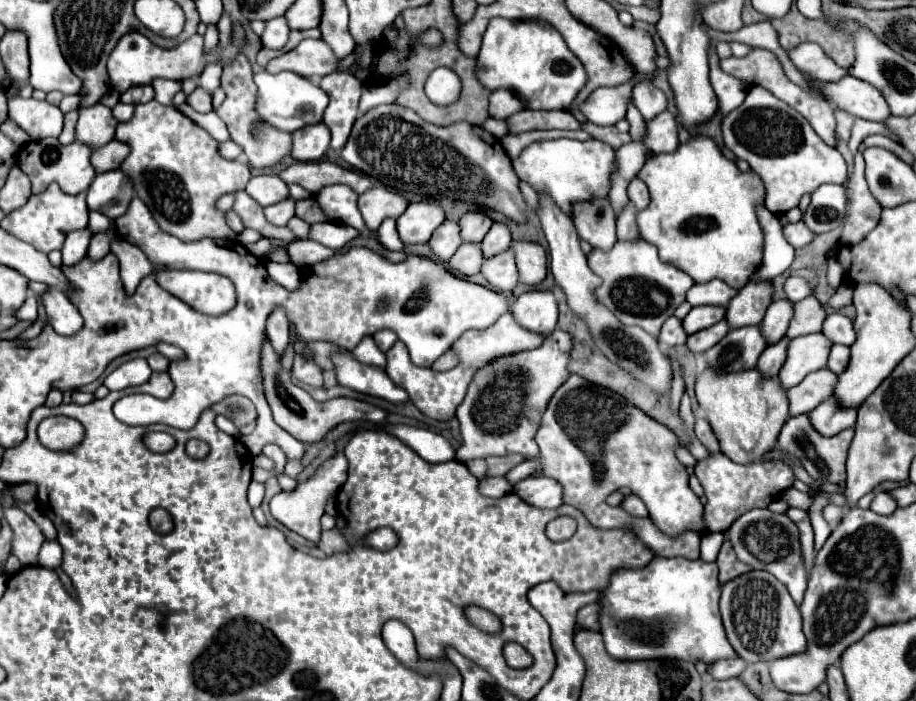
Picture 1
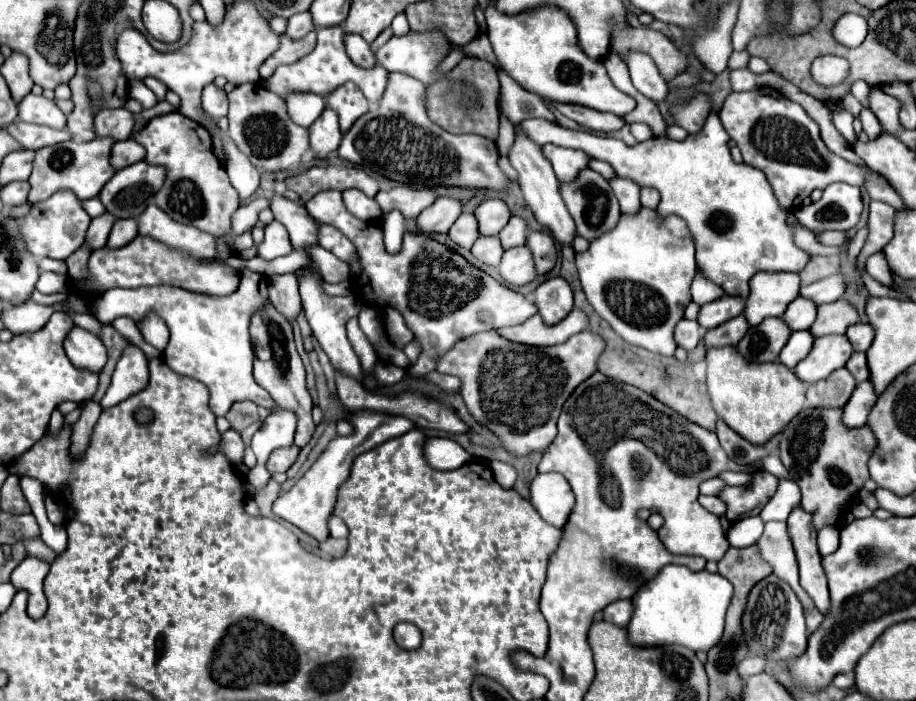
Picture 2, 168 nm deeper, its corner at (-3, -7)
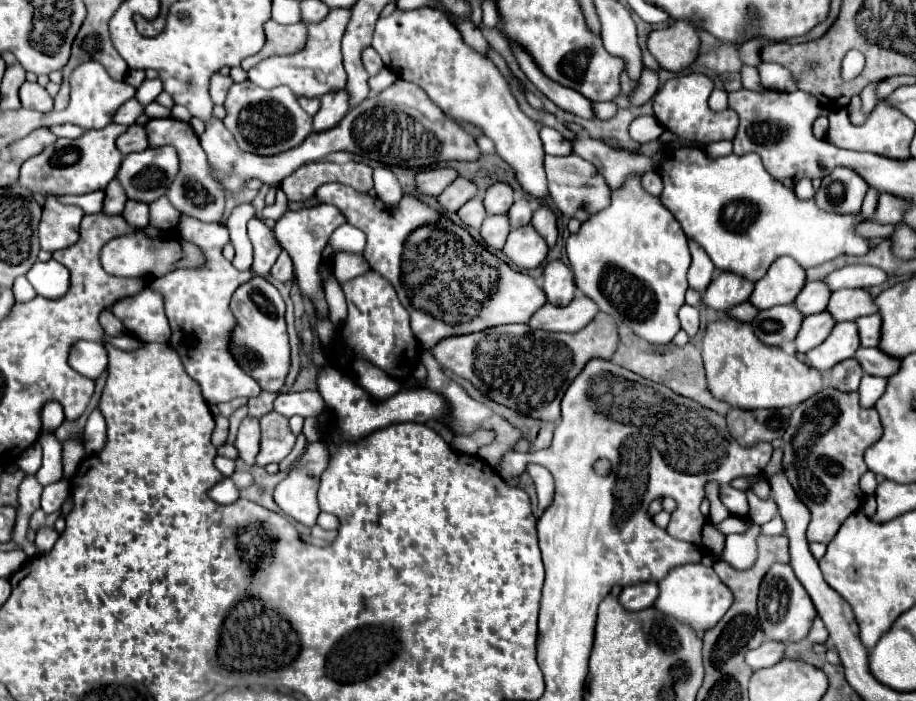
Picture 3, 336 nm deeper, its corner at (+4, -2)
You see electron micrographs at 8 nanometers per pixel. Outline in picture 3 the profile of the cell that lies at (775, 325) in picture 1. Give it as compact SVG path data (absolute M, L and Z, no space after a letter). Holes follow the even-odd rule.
M823 280L817 282L807 282L805 288L801 290L801 294L795 300L795 306L805 314L817 314L821 310L827 308L829 304L829 296L831 296L831 288L827 284L823 284Z

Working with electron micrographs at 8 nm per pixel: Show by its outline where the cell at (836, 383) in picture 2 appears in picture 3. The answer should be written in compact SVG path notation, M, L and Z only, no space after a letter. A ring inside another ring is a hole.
M855 358L843 360L837 366L831 368L831 386L843 390L843 392L855 392L859 388L861 376L863 376L863 368Z

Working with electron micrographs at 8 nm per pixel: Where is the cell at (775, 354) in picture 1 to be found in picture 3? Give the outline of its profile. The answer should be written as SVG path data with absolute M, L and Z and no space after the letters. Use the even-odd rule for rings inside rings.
M819 312L819 314L811 314L805 316L803 326L795 338L795 346L797 352L809 352L811 348L819 346L833 330L837 322L833 322L833 316L829 316L829 312Z

